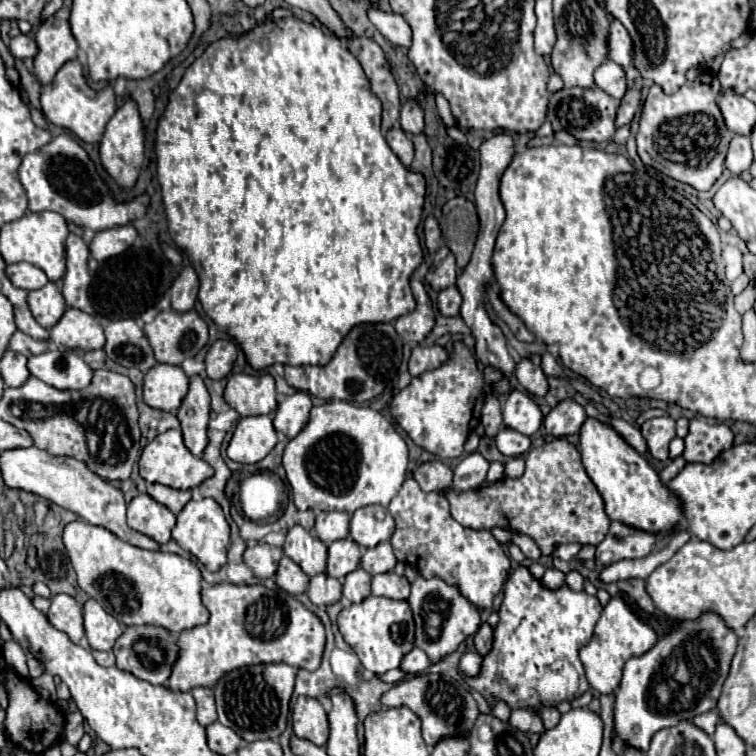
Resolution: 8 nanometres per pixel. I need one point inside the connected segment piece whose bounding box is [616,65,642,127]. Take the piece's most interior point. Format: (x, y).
(630, 101)

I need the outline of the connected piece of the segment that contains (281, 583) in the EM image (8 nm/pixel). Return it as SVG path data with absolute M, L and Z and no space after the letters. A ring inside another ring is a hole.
M288 557L280 559L280 565L278 565L278 571L276 571L274 579L276 579L276 585L290 595L304 593L306 583L308 583L308 575Z

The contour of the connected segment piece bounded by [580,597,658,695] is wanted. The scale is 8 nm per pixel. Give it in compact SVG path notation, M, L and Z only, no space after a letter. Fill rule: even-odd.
M620 597L610 599L610 603L604 607L604 611L596 623L590 643L580 649L580 659L584 663L586 679L588 679L590 687L602 695L614 693L618 689L624 663L630 657L644 655L650 647L654 647L656 641L658 641L658 637L656 637L654 629L650 625L642 623Z

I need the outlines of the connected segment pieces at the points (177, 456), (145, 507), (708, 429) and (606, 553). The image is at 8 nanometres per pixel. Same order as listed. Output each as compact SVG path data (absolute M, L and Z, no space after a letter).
M170 429L162 435L158 435L156 439L152 439L140 457L140 475L148 481L148 483L160 483L160 485L168 485L174 489L194 489L198 487L202 481L206 481L208 477L214 475L214 469L200 457L194 457L184 441L182 441L182 433L178 429Z
M146 493L134 497L128 503L128 525L134 531L140 531L148 537L152 537L158 543L170 541L170 531L176 523L176 515L150 499Z
M694 417L690 421L690 431L684 437L686 449L682 457L694 463L710 463L714 457L718 457L720 451L732 447L732 439L734 433L728 425L708 425Z
M610 523L610 531L606 539L596 547L596 565L609 566L608 563L622 559L640 559L652 551L654 535L646 535L644 531L626 527L624 523Z

